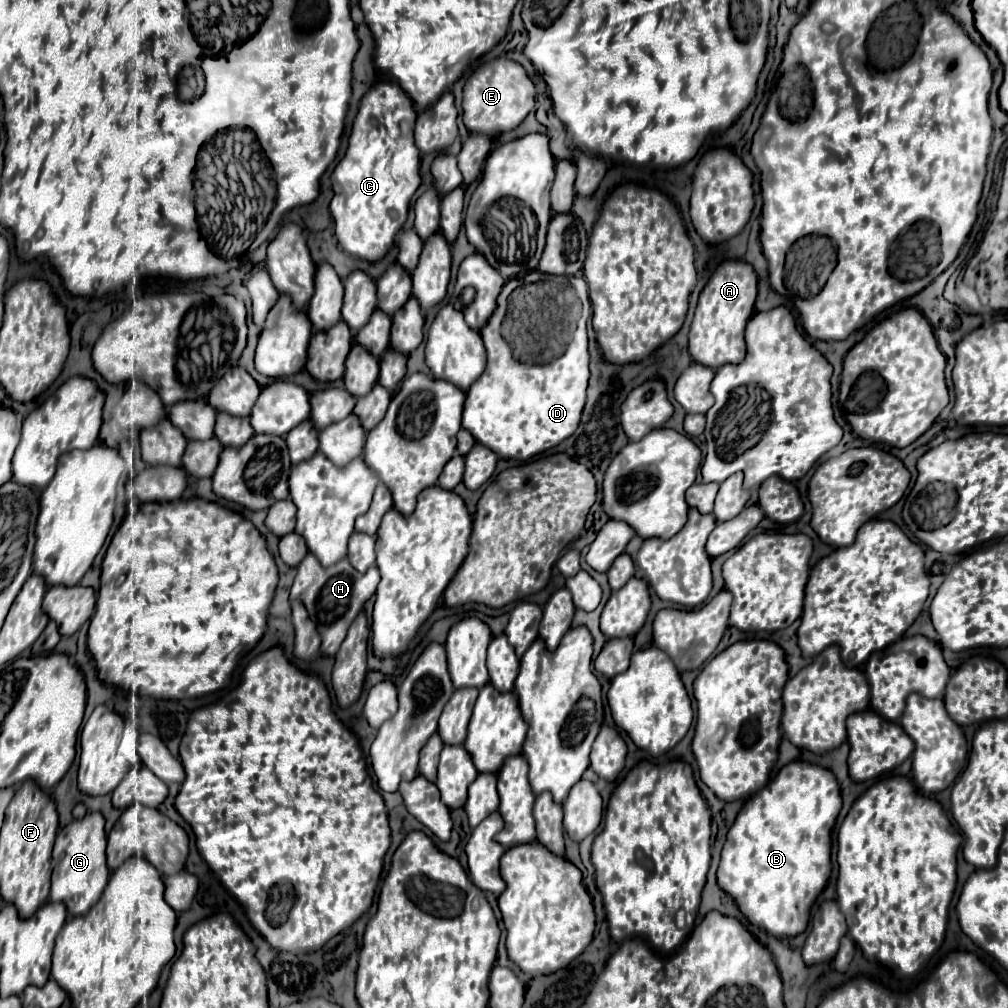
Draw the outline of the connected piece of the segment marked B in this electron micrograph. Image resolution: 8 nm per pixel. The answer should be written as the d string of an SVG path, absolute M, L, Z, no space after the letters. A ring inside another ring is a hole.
M805 761L785 765L773 781L743 805L727 833L717 879L719 887L733 897L741 913L753 925L779 939L795 937L807 929L811 907L831 877L831 831L841 807L841 789L835 773Z

